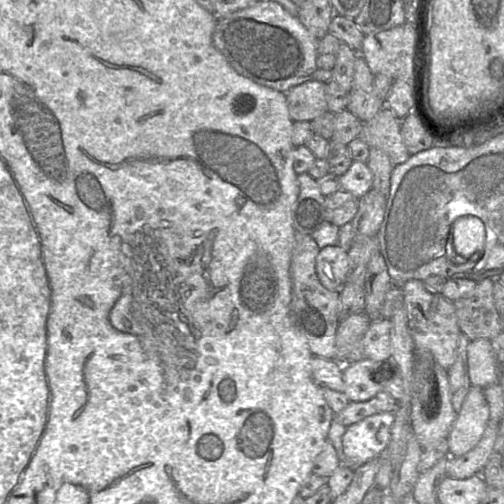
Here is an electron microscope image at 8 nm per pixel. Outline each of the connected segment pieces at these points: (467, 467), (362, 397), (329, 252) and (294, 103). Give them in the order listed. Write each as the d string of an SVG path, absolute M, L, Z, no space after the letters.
M488 420L482 438L472 450L460 457L448 457L447 476L455 479L467 479L481 474L493 451L499 424Z
M366 358L343 365L343 393L350 402L368 401L382 391L380 384L372 379L378 365L378 362Z
M340 246L320 249L316 257L316 273L320 283L329 291L339 292L346 284L349 269L348 252Z
M310 80L283 92L286 95L289 115L293 122L311 122L328 112L326 85Z

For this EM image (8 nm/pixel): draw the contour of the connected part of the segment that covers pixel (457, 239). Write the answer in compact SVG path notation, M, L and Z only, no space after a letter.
M474 216L458 218L452 227L453 247L463 257L478 257L485 245L485 227Z

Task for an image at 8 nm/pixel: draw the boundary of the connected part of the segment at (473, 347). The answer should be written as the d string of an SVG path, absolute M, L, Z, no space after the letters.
M491 340L470 341L467 348L467 363L471 386L484 390L499 383L499 364Z

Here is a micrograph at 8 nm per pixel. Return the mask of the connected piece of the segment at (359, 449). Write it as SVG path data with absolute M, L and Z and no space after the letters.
M377 413L347 427L342 439L344 463L359 467L381 456L391 440L395 414Z

